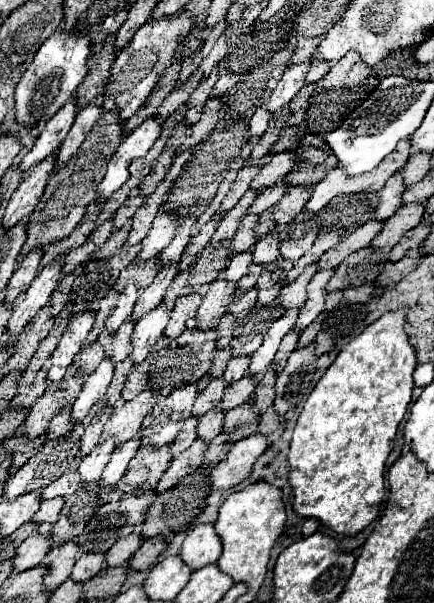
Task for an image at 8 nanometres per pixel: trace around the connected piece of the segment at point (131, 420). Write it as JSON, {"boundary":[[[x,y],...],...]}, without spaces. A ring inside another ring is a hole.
{"boundary":[[[139,393],[135,399],[117,403],[109,421],[105,423],[105,429],[101,433],[101,441],[115,439],[117,443],[125,443],[133,439],[139,433],[143,417],[151,411],[151,407],[157,403],[159,397],[153,397],[151,393]]]}

